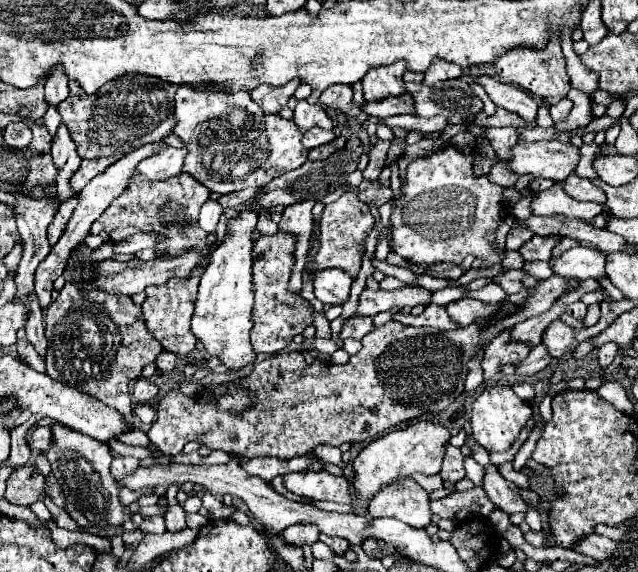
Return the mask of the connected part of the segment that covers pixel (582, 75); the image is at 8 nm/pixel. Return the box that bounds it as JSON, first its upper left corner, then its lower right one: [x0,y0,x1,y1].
[562,29,598,105]

